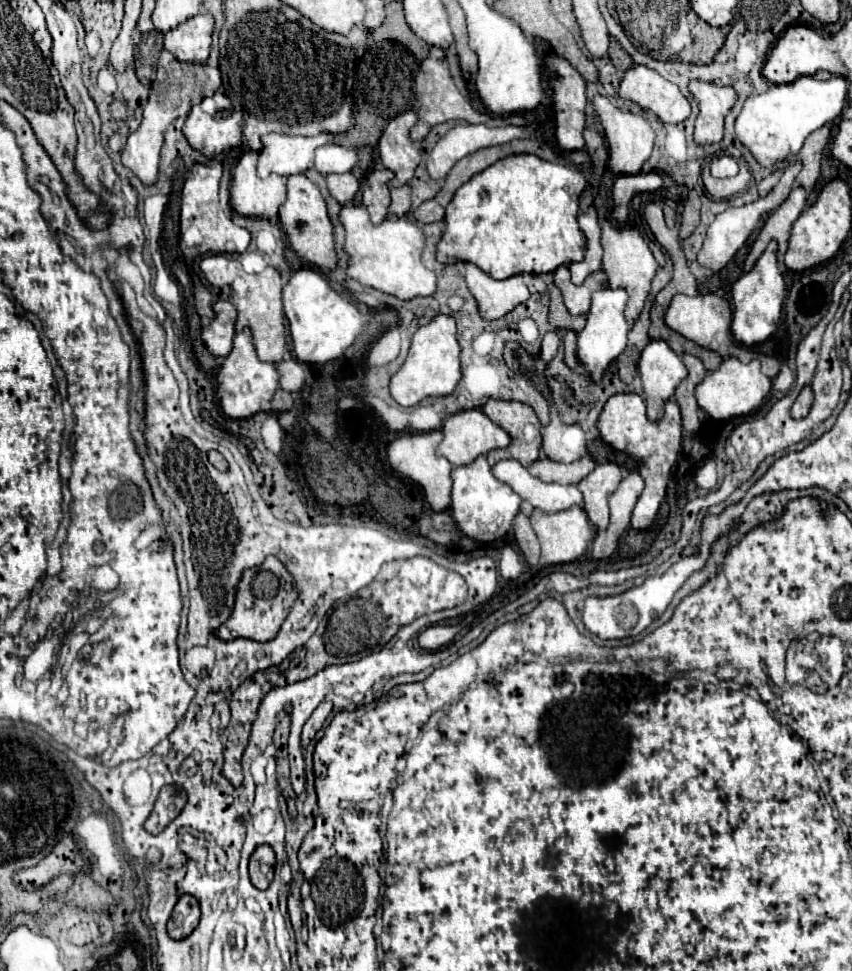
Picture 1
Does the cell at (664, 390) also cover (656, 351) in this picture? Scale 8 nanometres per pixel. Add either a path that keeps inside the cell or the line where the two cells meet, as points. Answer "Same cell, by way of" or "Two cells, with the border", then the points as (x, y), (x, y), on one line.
Same cell, by way of (664, 370)

